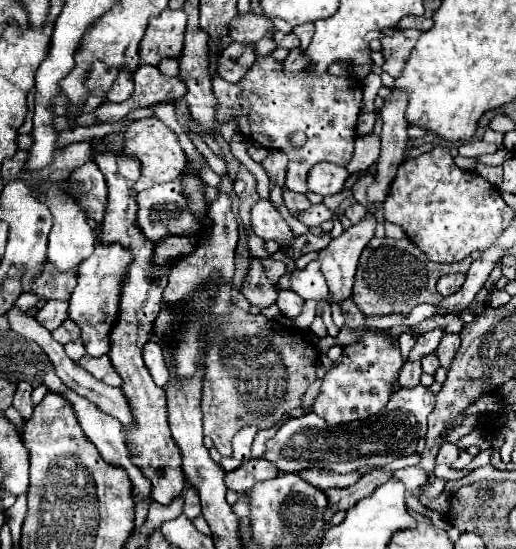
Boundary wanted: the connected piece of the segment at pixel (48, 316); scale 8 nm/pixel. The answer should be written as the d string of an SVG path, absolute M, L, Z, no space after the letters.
M62 300L46 302L36 314L36 320L42 326L46 326L50 332L56 330L66 318L68 318L68 302L62 302Z

